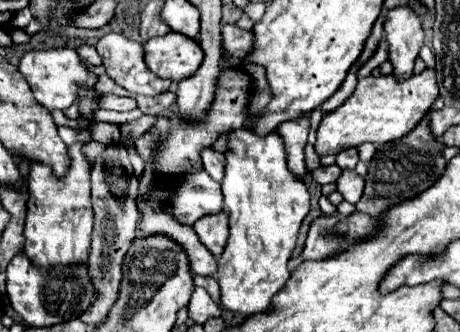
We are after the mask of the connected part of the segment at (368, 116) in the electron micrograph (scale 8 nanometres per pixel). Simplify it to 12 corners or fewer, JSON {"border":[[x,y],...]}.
{"border":[[432,68],[366,76],[316,132],[318,156],[406,136],[432,108]]}

